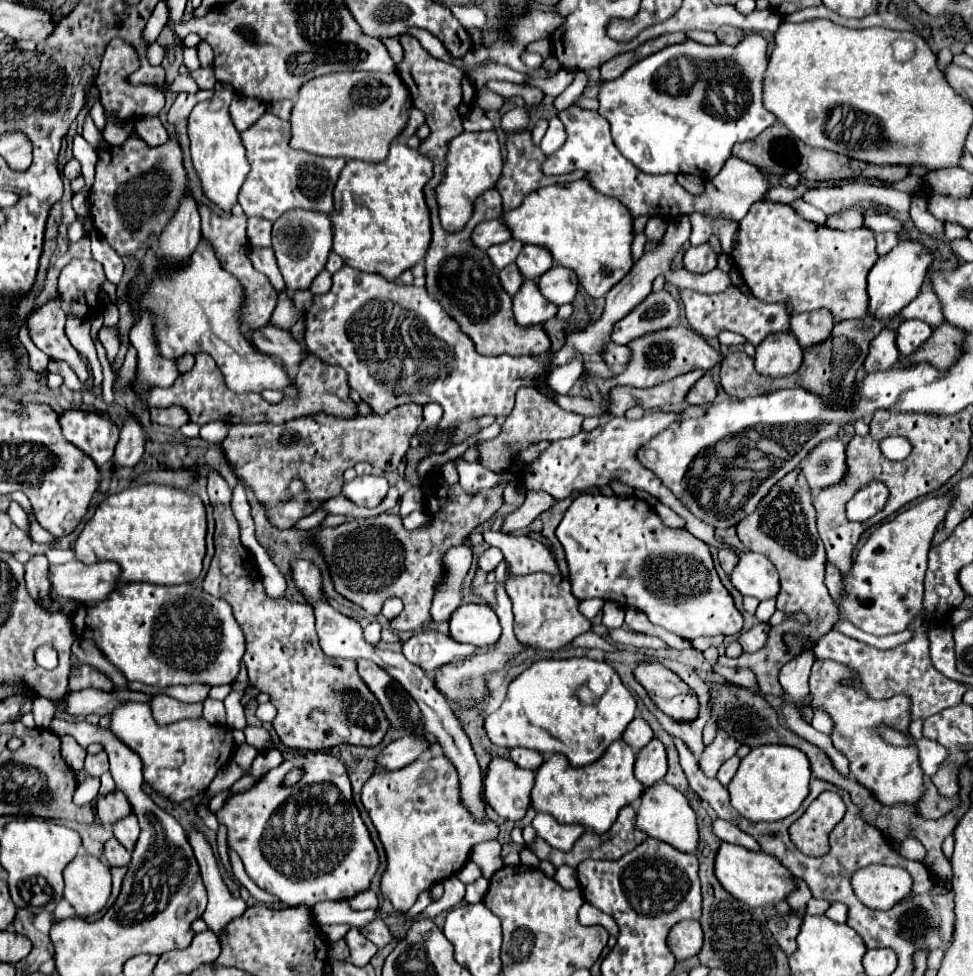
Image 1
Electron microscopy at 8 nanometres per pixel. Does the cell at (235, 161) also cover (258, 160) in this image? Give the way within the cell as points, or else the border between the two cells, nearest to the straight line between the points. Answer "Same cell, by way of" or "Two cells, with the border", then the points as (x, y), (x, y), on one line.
Two cells, with the border (238, 202), (240, 187), (243, 185), (250, 170), (240, 133)

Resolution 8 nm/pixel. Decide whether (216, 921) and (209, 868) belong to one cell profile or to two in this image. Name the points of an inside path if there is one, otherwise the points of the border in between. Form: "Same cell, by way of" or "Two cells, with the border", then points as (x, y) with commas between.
Same cell, by way of (218, 895)

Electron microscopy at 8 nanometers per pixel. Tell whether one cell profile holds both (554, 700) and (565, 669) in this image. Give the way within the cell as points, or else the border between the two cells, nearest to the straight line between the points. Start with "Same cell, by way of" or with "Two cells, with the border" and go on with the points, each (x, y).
Same cell, by way of (559, 701)

